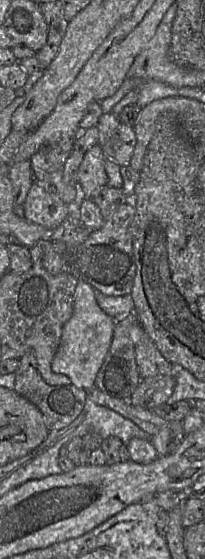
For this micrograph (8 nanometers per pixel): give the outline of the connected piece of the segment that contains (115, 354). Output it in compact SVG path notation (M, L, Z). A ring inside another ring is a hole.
M135 312L116 322L109 351L94 382L104 393L129 401L141 381L131 336L131 329L137 323Z

